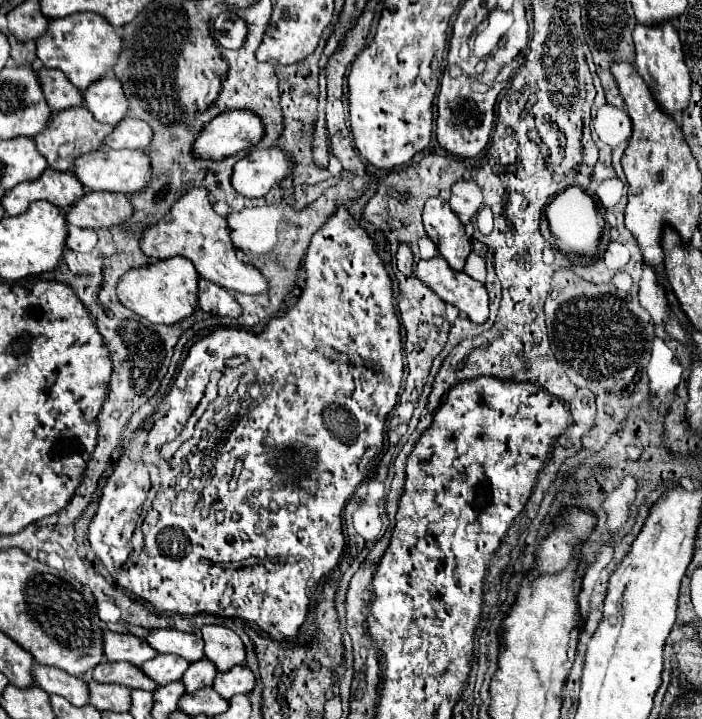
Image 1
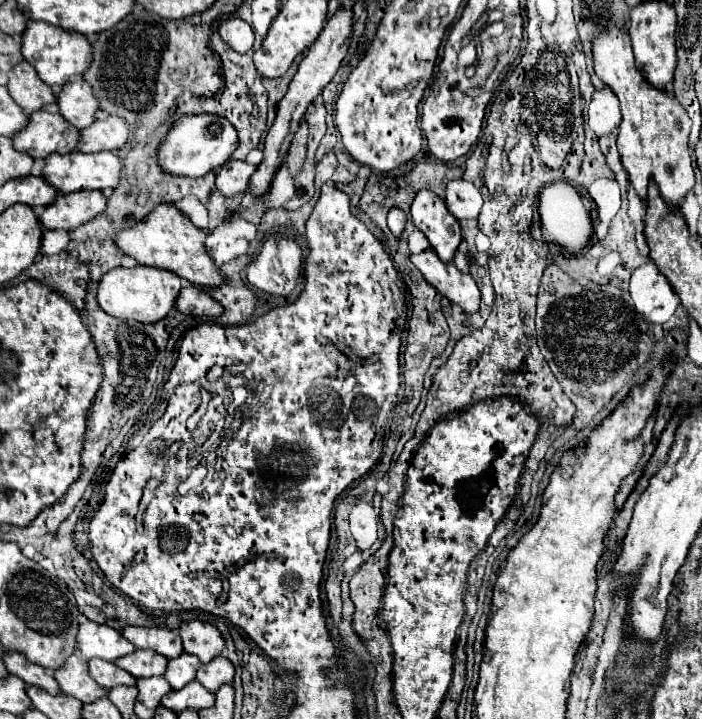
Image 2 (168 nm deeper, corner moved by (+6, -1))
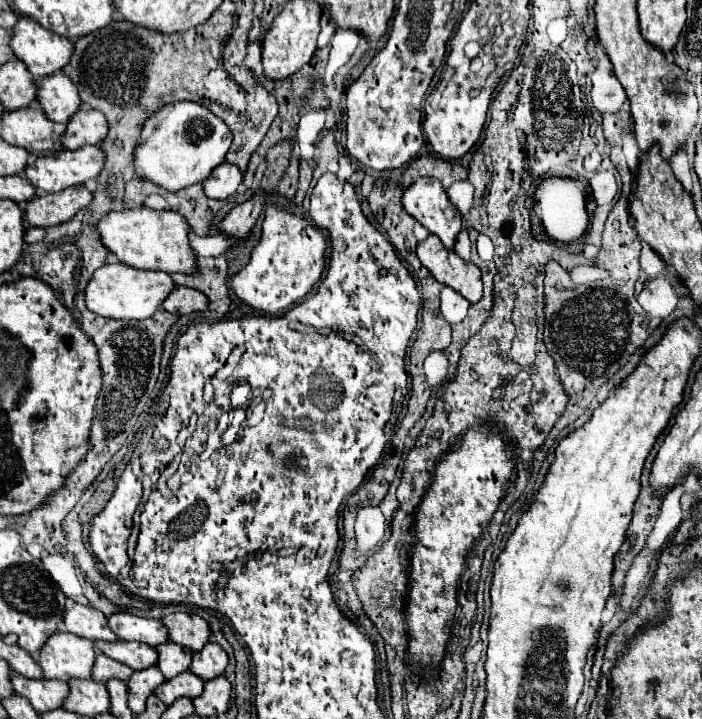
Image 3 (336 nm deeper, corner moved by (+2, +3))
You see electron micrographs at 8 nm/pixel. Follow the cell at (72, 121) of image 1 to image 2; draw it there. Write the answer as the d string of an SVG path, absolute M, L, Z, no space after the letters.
M37 110L29 116L25 130L13 134L13 146L31 158L45 158L53 152L71 154L79 142L79 130L69 126L59 112Z

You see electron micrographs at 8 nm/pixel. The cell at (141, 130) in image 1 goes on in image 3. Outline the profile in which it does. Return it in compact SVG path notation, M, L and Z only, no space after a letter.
M79 110L67 124L65 148L77 150L85 144L101 144L109 134L107 118L97 110Z

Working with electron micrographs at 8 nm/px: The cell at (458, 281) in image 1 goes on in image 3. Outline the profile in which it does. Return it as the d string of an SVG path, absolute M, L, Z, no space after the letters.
M429 236L417 246L417 258L435 276L437 282L453 288L471 304L481 300L481 270L473 262L463 262L453 250L445 250L437 236Z

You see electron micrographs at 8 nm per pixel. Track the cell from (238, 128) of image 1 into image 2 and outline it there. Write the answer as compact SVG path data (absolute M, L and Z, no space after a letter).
M183 114L167 130L161 146L157 148L157 162L163 170L167 170L167 174L199 178L221 168L231 158L237 144L237 130L231 126L229 120L217 114Z

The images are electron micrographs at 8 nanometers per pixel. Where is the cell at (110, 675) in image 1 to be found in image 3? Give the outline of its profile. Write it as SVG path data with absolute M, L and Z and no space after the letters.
M97 654L95 664L93 664L93 680L107 684L107 680L111 678L119 678L119 680L127 680L133 674L133 670L105 654Z

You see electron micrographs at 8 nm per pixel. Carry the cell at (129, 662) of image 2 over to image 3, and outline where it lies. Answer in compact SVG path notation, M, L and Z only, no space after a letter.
M95 642L95 646L107 654L109 658L127 664L133 670L145 670L151 666L157 666L157 650L153 646L145 646L141 642Z

